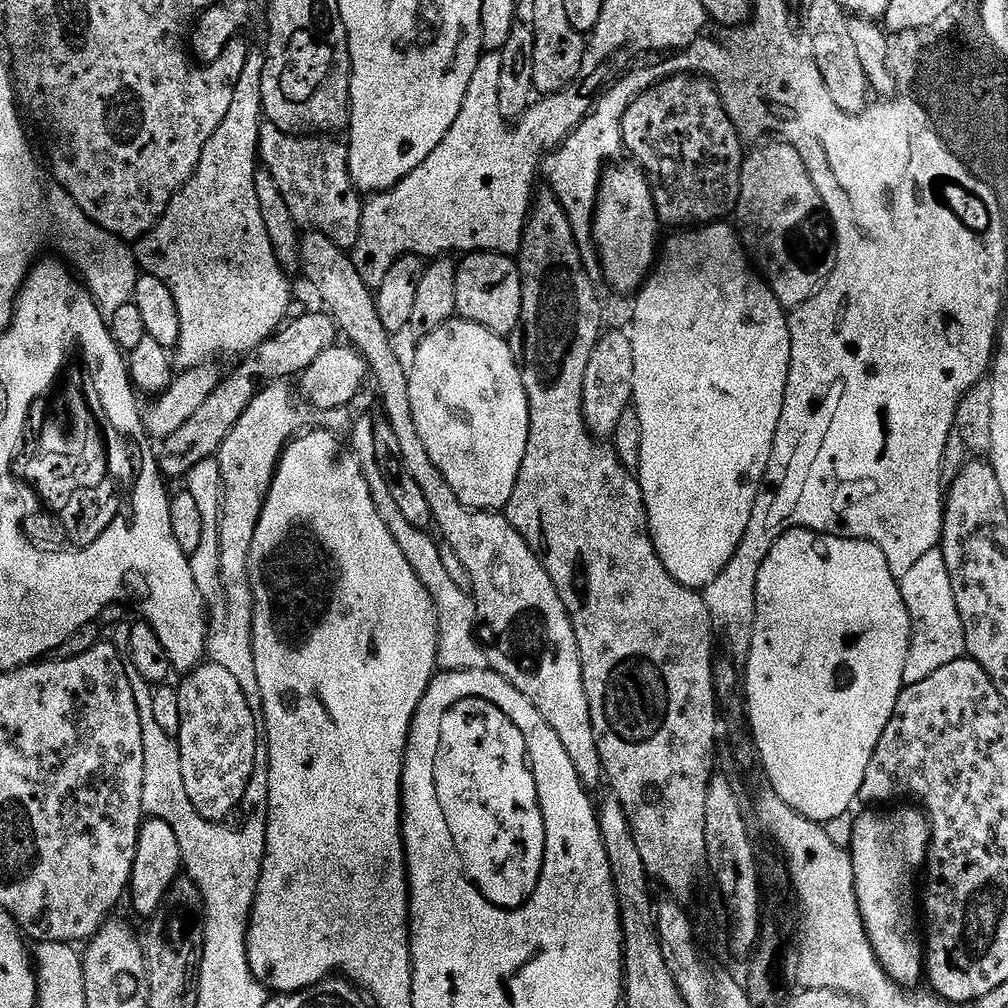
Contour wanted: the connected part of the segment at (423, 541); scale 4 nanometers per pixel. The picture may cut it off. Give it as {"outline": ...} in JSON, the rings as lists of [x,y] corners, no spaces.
{"outline":[[[408,524],[408,532],[392,532],[394,542],[398,542],[398,550],[406,554],[410,566],[418,574],[418,578],[426,586],[436,608],[436,666],[440,672],[465,672],[485,667],[486,652],[476,641],[476,615],[475,599],[448,573],[444,565],[444,556],[440,553],[441,545],[428,537],[429,533],[423,528]]]}

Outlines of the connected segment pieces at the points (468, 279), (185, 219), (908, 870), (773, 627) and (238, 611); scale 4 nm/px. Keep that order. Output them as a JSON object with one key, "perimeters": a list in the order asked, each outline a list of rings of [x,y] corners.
{"perimeters":[[[[473,252],[461,260],[464,261],[456,272],[455,315],[507,337],[508,332],[515,330],[519,320],[521,323],[526,312],[524,281],[519,263],[511,255],[499,252]]],[[[249,51],[245,66],[242,66],[242,78],[238,78],[238,86],[234,90],[234,102],[230,102],[230,110],[226,118],[222,120],[222,126],[218,126],[214,134],[210,136],[204,147],[202,158],[195,170],[195,174],[183,185],[176,193],[175,198],[168,204],[166,212],[161,217],[159,223],[152,228],[144,237],[137,241],[134,248],[134,255],[137,259],[137,265],[147,274],[152,275],[158,280],[163,280],[167,285],[168,291],[172,295],[172,302],[176,308],[176,316],[179,318],[179,326],[176,331],[178,338],[178,348],[174,356],[181,369],[187,370],[197,368],[200,365],[206,365],[219,361],[220,356],[238,356],[250,354],[257,350],[261,344],[269,340],[279,331],[279,328],[285,323],[289,315],[290,306],[290,284],[287,276],[273,254],[273,244],[270,242],[270,236],[266,232],[266,224],[262,219],[262,212],[258,208],[258,194],[256,188],[256,173],[258,171],[258,151],[260,145],[260,127],[264,123],[262,102],[262,74],[264,73],[263,51]]],[[[907,807],[864,810],[868,812],[862,813],[852,828],[850,855],[858,906],[872,949],[892,980],[904,986],[912,986],[924,974],[924,948],[921,941],[920,944],[918,942],[918,896],[912,891],[915,888],[917,891],[918,873],[928,859],[930,829],[928,817],[919,807]]],[[[795,526],[789,529],[788,532],[784,532],[773,544],[773,548],[769,552],[769,556],[765,560],[765,564],[761,568],[761,573],[757,578],[757,602],[756,613],[754,615],[752,641],[750,642],[749,652],[746,657],[746,664],[742,672],[742,692],[746,697],[748,695],[748,708],[746,707],[746,724],[750,729],[750,735],[753,744],[756,745],[756,751],[758,753],[758,764],[764,772],[768,775],[771,791],[776,793],[778,798],[782,798],[782,802],[786,802],[786,806],[793,808],[797,814],[804,816],[808,820],[812,820],[819,825],[827,825],[827,820],[836,820],[839,816],[844,816],[848,812],[848,807],[852,803],[857,803],[860,791],[862,790],[862,782],[866,778],[866,766],[870,766],[870,758],[874,754],[874,750],[878,746],[878,742],[882,738],[882,734],[886,730],[886,726],[890,722],[890,718],[894,714],[894,706],[898,702],[900,693],[904,691],[906,687],[906,679],[904,680],[904,671],[908,668],[908,651],[914,648],[912,642],[912,629],[914,625],[912,622],[912,615],[908,613],[908,607],[906,602],[902,598],[900,593],[899,579],[890,570],[890,562],[886,558],[886,554],[872,542],[868,540],[852,539],[850,537],[832,536],[830,533],[814,532],[808,528],[801,526]]],[[[276,382],[261,389],[248,404],[248,409],[242,414],[232,433],[222,442],[216,455],[204,460],[186,477],[187,491],[194,494],[194,502],[198,502],[198,510],[202,510],[202,542],[198,550],[191,553],[190,559],[194,580],[206,605],[206,656],[211,663],[230,670],[230,674],[238,678],[238,686],[245,690],[258,689],[258,674],[254,670],[252,649],[252,589],[248,583],[248,556],[252,553],[254,530],[258,526],[258,518],[262,514],[262,506],[268,497],[272,479],[276,477],[276,466],[280,463],[280,456],[286,445],[301,430],[309,426],[315,425],[317,429],[339,433],[340,428],[351,429],[354,423],[354,416],[351,416],[348,408],[321,408],[317,411],[311,403],[299,404],[292,397],[291,390],[284,387],[288,386]]]]}

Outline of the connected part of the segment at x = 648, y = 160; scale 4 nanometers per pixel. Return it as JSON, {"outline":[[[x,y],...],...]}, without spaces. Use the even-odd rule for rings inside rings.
{"outline":[[[677,74],[647,88],[632,102],[622,118],[622,134],[627,155],[642,169],[652,185],[656,218],[665,229],[692,230],[731,217],[740,201],[740,168],[746,155],[740,133],[728,117],[715,84],[696,74]]]}

